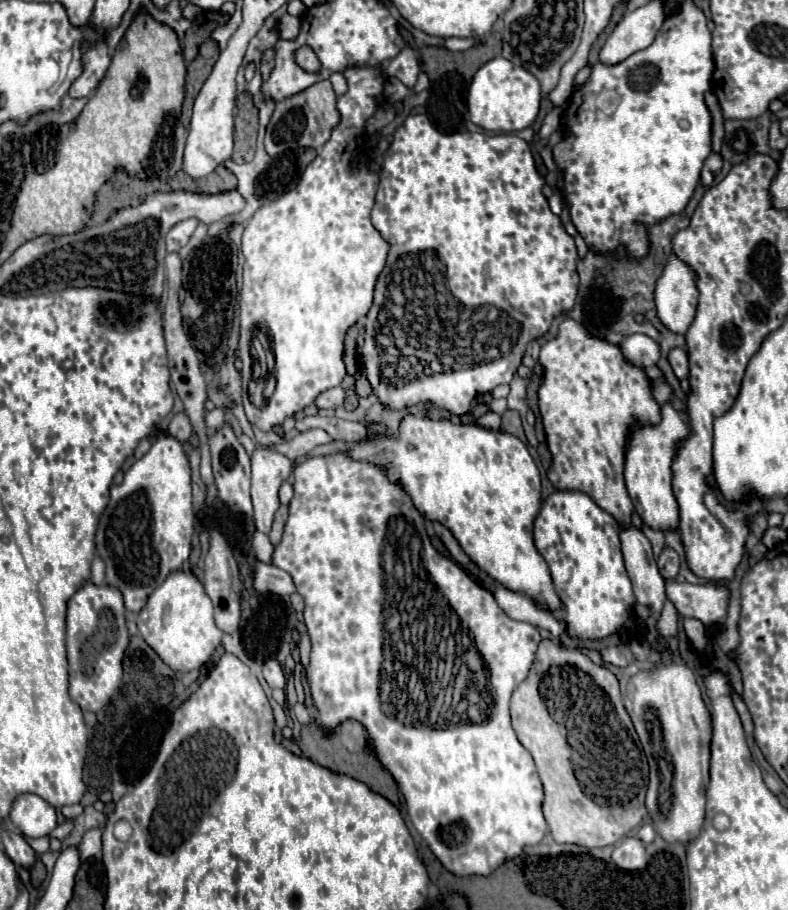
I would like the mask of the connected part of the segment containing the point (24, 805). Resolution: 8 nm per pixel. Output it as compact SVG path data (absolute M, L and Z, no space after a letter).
M20 794L10 818L30 838L48 836L58 826L56 810L36 794Z

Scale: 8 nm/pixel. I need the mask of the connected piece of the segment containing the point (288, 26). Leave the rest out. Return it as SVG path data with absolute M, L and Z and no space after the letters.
M284 14L280 20L278 20L278 36L284 38L284 40L292 40L298 36L300 32L300 20L296 16L290 16L290 14Z

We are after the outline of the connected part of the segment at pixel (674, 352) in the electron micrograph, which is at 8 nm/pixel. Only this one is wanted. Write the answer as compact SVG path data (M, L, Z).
M672 348L666 358L668 358L668 362L670 362L670 366L678 378L688 376L688 356L686 356L684 348Z

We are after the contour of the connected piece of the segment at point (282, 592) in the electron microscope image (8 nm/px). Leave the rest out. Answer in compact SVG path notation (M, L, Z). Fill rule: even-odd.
M258 562L254 570L254 588L260 594L272 592L278 596L290 596L296 592L296 584L292 582L292 576L288 572L262 562Z

